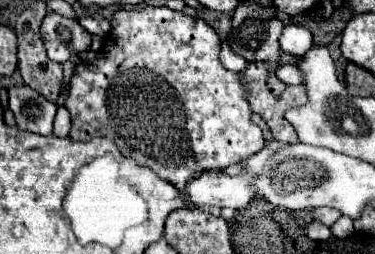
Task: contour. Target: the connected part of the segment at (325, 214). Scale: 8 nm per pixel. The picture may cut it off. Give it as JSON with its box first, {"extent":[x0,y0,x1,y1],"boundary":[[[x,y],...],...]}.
{"extent":[312,207,340,227],"boundary":[[[316,207],[316,209],[312,211],[312,215],[314,215],[316,221],[324,223],[326,227],[332,227],[332,223],[340,217],[340,211],[336,211],[336,209],[328,209],[328,207]]]}

